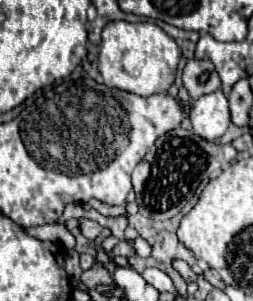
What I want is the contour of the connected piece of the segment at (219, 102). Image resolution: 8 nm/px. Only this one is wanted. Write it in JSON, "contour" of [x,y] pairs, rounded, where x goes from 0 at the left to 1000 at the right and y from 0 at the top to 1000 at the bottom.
{"contour":[[[874,299],[810,312],[771,339],[771,359],[755,359],[747,392],[763,412],[763,439],[779,452],[810,465],[874,458],[897,419],[913,412],[897,319]]]}

